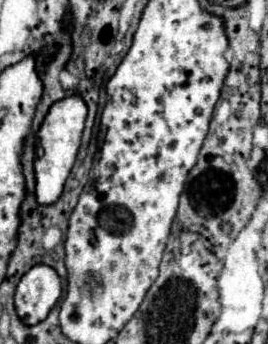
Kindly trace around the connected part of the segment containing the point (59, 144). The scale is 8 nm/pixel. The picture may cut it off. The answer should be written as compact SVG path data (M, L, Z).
M79 96L63 98L49 108L49 114L45 116L45 120L37 132L39 142L45 150L43 156L35 160L35 182L37 182L35 196L37 196L39 204L49 206L49 204L57 202L57 198L61 196L63 184L65 184L65 180L67 180L67 176L75 164L77 152L79 152L81 134L85 128L85 118L87 118L87 106Z

